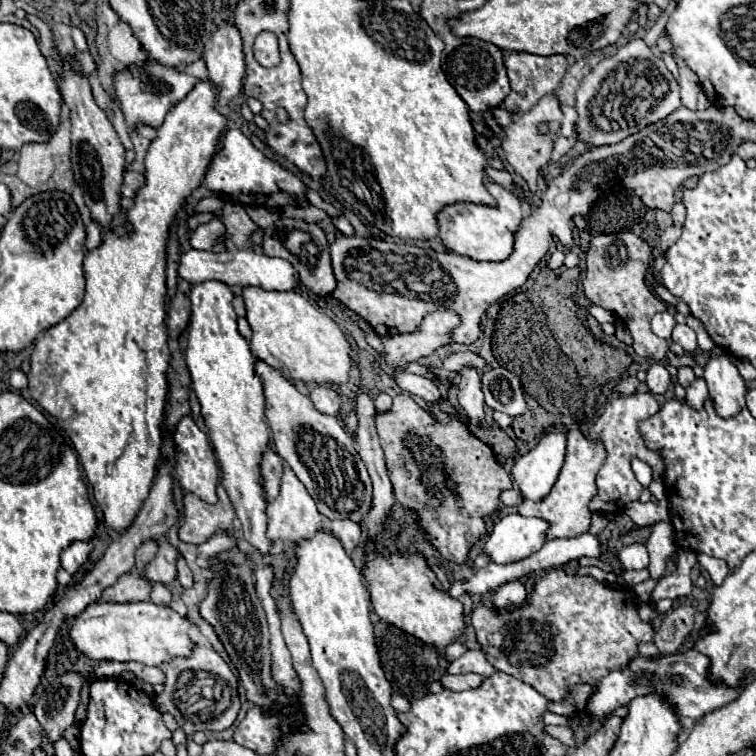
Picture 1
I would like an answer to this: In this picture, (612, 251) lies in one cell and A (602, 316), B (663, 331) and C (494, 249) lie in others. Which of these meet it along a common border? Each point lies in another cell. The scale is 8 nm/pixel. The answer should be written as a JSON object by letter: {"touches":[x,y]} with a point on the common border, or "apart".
{"A":{"touches":[607,310]},"B":{"touches":[652,329]},"C":"apart"}

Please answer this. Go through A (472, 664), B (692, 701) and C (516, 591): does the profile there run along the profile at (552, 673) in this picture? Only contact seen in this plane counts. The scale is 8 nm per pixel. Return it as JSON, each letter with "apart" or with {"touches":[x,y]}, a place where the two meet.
{"A":{"touches":[487,659]},"B":{"touches":[616,670]},"C":{"touches":[508,608]}}

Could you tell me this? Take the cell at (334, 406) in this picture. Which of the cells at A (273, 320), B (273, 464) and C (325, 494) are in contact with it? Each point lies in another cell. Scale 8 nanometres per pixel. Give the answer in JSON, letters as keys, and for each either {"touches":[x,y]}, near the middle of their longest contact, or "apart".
{"A":{"touches":[323,385]},"B":"apart","C":{"touches":[319,410]}}

